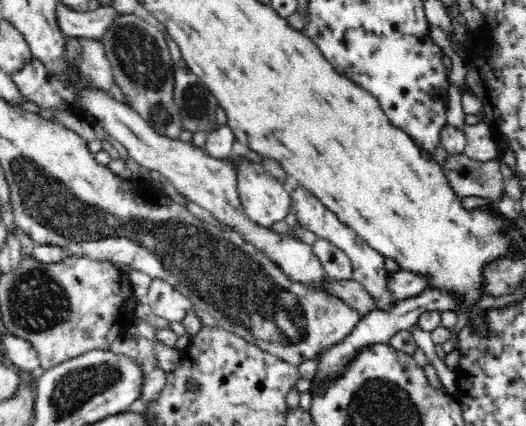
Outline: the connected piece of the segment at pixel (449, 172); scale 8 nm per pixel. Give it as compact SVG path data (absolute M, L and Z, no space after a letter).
M464 152L449 153L443 162L447 177L460 197L481 196L491 199L496 209L503 194L502 176L496 160L487 162L471 159Z

